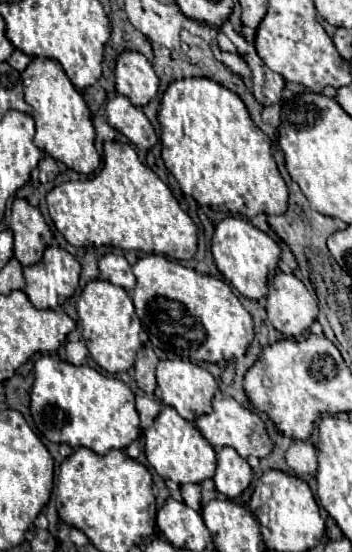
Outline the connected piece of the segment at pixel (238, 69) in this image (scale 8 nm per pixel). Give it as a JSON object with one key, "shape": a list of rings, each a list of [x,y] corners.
{"shape":[[[211,42],[211,50],[213,50],[213,54],[215,54],[215,58],[217,58],[219,62],[223,62],[225,66],[229,66],[229,68],[231,68],[235,74],[239,74],[241,78],[249,78],[249,76],[251,76],[247,62],[245,62],[239,54],[223,52],[215,42]]]}

